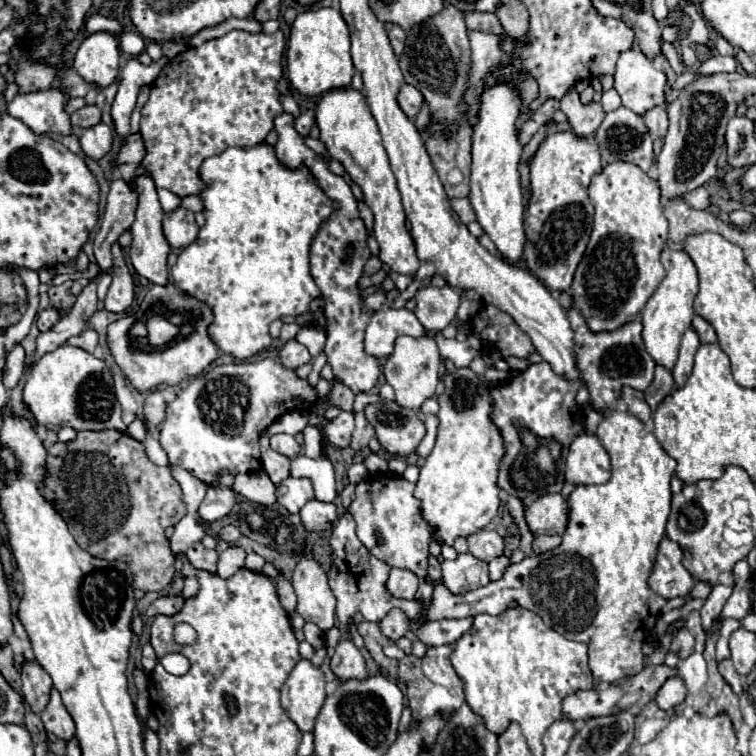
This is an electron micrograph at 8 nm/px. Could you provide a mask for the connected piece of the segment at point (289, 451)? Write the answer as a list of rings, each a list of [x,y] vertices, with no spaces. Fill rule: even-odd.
[[[274,434],[274,436],[270,436],[270,446],[272,446],[274,452],[278,452],[282,456],[288,456],[288,458],[294,458],[294,456],[300,454],[300,444],[290,434]]]

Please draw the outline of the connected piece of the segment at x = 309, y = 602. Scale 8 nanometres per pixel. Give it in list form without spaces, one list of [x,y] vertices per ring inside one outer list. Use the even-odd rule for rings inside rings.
[[[302,556],[292,572],[292,586],[298,596],[296,612],[306,622],[314,622],[320,630],[330,630],[336,598],[328,586],[322,564],[312,556]]]

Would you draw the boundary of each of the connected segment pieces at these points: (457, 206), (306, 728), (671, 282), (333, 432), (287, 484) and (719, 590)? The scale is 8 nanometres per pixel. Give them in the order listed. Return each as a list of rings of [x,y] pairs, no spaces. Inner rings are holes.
[[[456,198],[452,208],[454,208],[454,212],[458,214],[458,218],[460,218],[464,224],[476,220],[476,218],[474,218],[474,210],[470,210],[470,200],[468,200],[468,198]]]
[[[300,660],[282,686],[282,708],[300,732],[312,732],[326,698],[326,680],[320,668]]]
[[[664,248],[662,252],[662,264],[666,268],[666,278],[660,282],[656,292],[646,302],[640,318],[642,318],[642,340],[646,352],[652,356],[652,360],[666,370],[674,368],[674,362],[678,358],[678,346],[682,340],[682,334],[690,328],[694,310],[692,302],[698,294],[698,272],[694,270],[694,262],[690,262],[690,256],[682,250]]]
[[[340,412],[336,418],[326,420],[322,424],[322,432],[324,432],[326,440],[338,448],[350,446],[352,430],[354,430],[354,414],[352,412]]]
[[[286,478],[276,488],[276,498],[278,504],[286,508],[288,514],[296,514],[308,500],[314,498],[312,482],[308,478]]]
[[[716,584],[710,592],[710,596],[706,598],[704,606],[700,608],[700,616],[704,616],[704,628],[708,630],[714,622],[714,618],[722,612],[726,600],[730,598],[732,594],[732,586],[724,586],[724,584]]]

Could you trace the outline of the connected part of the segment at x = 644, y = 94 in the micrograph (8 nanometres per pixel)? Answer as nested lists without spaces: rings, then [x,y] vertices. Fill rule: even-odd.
[[[638,50],[620,52],[614,72],[614,90],[622,98],[622,106],[636,114],[644,114],[650,106],[664,104],[666,76]]]

